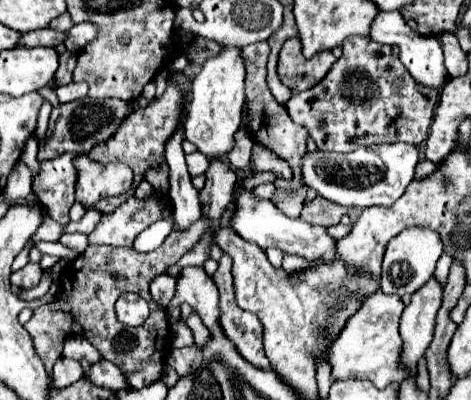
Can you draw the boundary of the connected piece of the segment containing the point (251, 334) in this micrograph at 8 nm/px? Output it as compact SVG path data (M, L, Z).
M224 255L224 257L218 261L218 269L216 269L216 273L212 275L212 279L214 279L214 283L218 285L221 311L220 325L224 334L236 345L238 353L240 353L246 361L250 361L252 365L256 365L256 367L260 367L260 369L268 369L268 367L270 367L270 361L268 361L268 357L264 355L264 347L262 347L262 323L260 323L260 319L256 319L254 313L244 311L244 309L240 309L240 307L236 305L236 299L234 299L234 283L232 283L232 259L230 259L230 257Z

